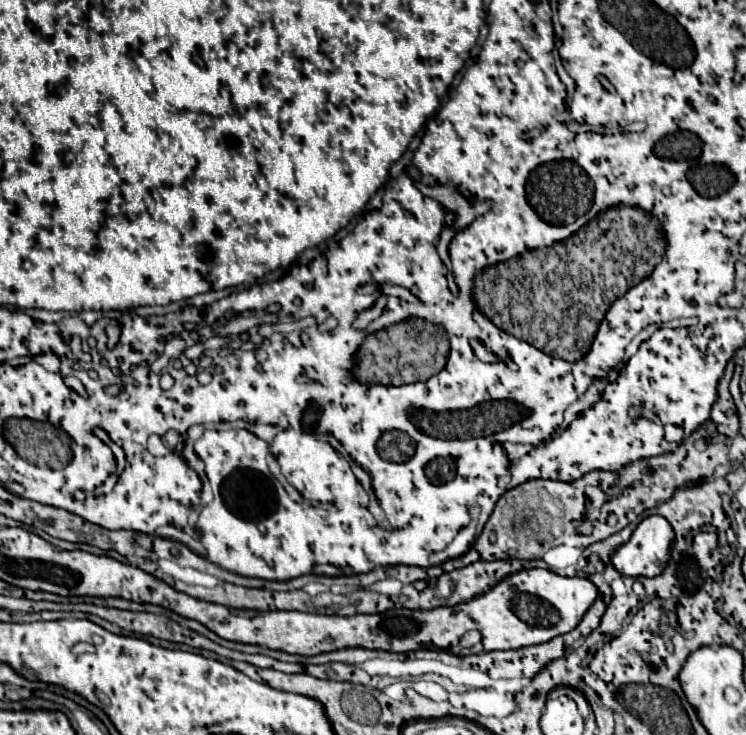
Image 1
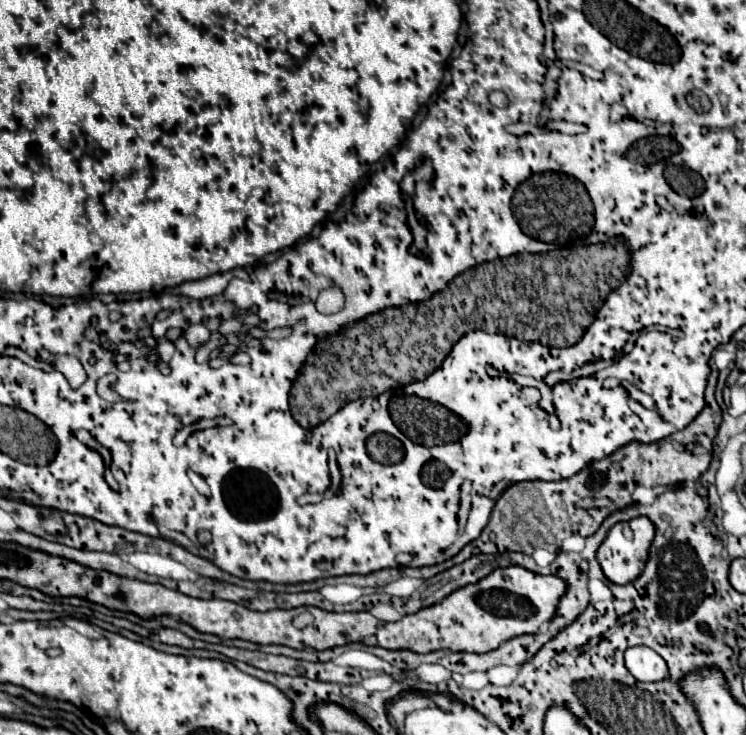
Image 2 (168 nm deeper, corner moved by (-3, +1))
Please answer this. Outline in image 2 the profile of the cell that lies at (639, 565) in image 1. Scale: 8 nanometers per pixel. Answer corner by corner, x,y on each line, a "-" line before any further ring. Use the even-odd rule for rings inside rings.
639,516
635,520
615,524
609,530
605,542
597,550
597,560
603,568
603,574
613,584
629,584
637,580
645,570
645,562
649,560
649,548
653,544
653,538
655,538
655,524
647,516

